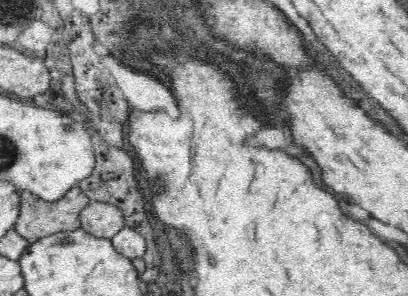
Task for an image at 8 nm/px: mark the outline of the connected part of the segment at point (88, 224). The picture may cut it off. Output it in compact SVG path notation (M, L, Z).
M89 201L80 210L80 228L96 237L110 239L123 225L121 210L112 203Z

